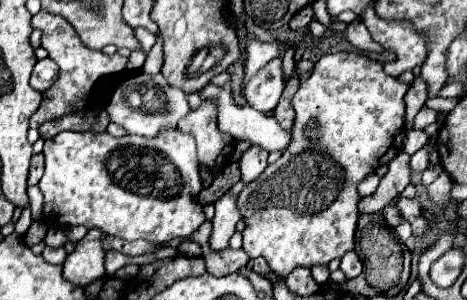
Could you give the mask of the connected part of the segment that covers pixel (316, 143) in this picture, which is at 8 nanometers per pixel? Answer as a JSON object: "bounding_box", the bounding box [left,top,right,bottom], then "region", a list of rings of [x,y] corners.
{"bounding_box":[237,52,409,278],"region":[[[339,52],[319,58],[309,80],[301,82],[299,90],[291,98],[295,126],[287,152],[283,152],[275,164],[267,166],[259,180],[245,184],[239,194],[237,208],[245,220],[243,250],[249,254],[249,258],[263,256],[271,270],[285,278],[297,266],[311,268],[315,264],[329,264],[333,258],[341,258],[345,252],[355,248],[355,228],[359,218],[357,184],[403,150],[403,98],[407,90],[409,84],[387,76],[383,64],[367,56]]]}

